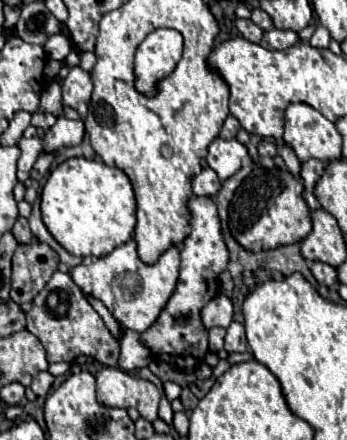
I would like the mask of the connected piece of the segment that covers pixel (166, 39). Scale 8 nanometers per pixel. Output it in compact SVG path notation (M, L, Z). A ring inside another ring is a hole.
M175 29L151 31L135 51L135 89L145 97L157 95L157 85L173 73L183 53L183 37Z

